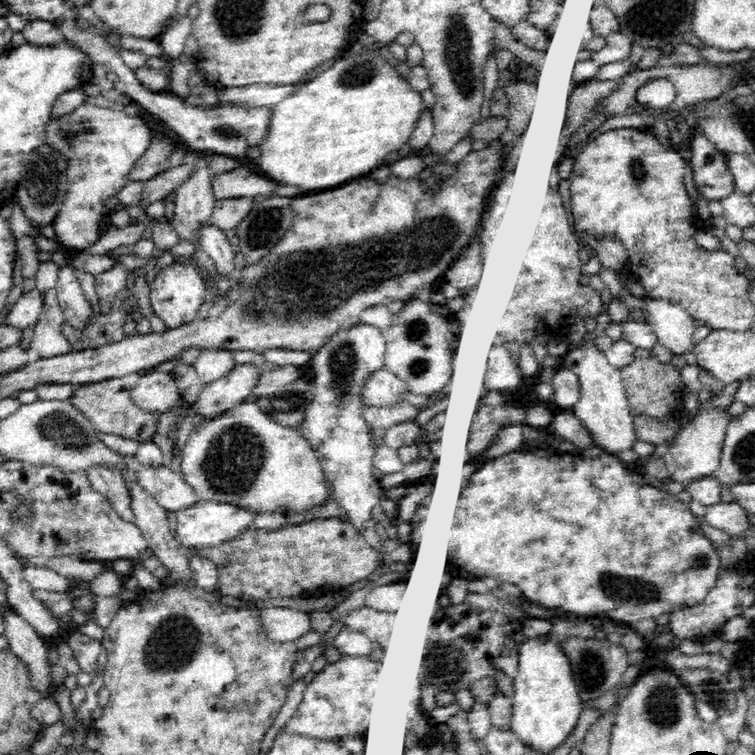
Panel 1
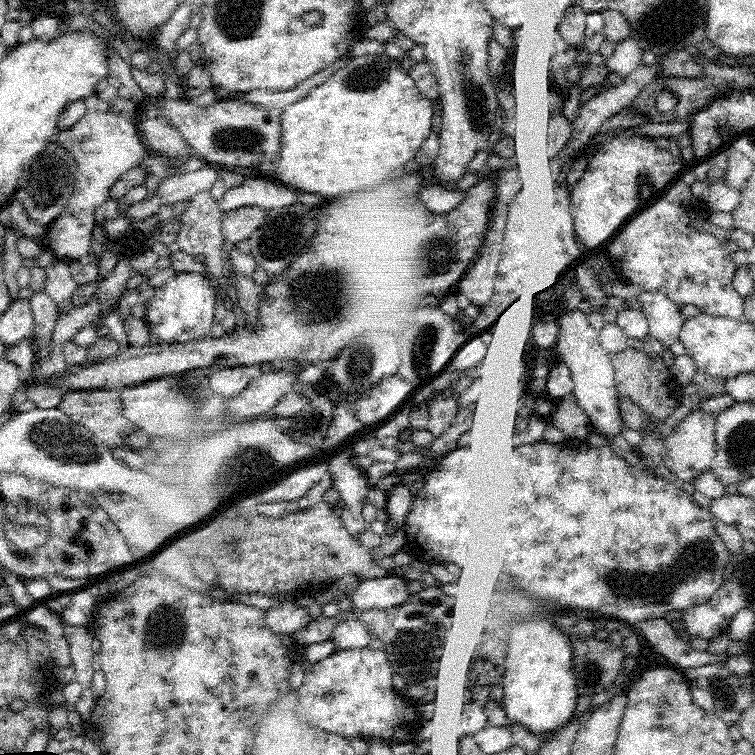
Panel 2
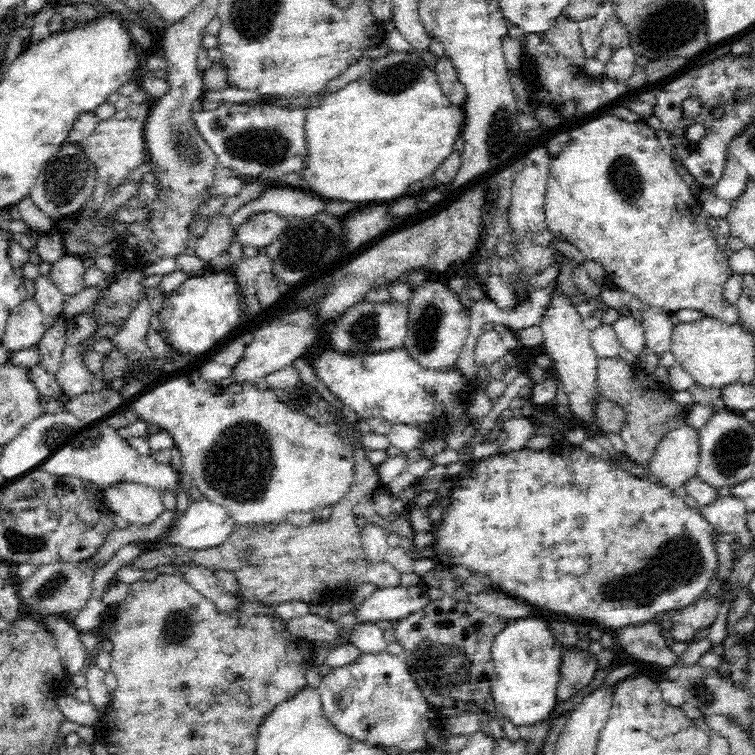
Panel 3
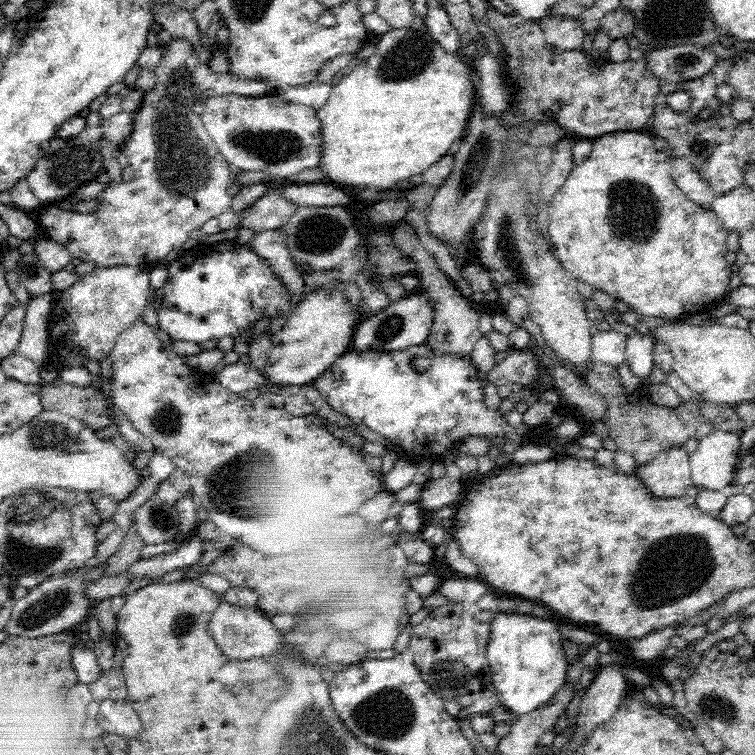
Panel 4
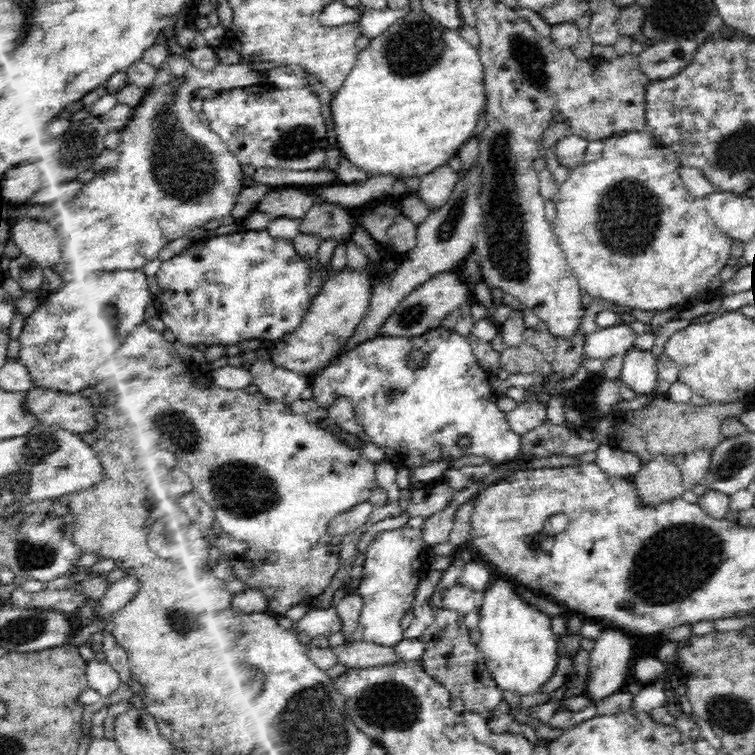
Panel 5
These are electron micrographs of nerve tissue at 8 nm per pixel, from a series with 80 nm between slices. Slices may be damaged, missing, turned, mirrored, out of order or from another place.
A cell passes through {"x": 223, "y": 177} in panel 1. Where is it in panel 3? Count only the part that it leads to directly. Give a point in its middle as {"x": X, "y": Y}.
{"x": 288, "y": 201}

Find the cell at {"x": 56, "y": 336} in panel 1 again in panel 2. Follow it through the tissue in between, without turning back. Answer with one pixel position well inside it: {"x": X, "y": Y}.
{"x": 45, "y": 309}

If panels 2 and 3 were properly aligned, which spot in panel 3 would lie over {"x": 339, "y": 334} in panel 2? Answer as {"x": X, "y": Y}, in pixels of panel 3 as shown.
{"x": 333, "y": 309}

